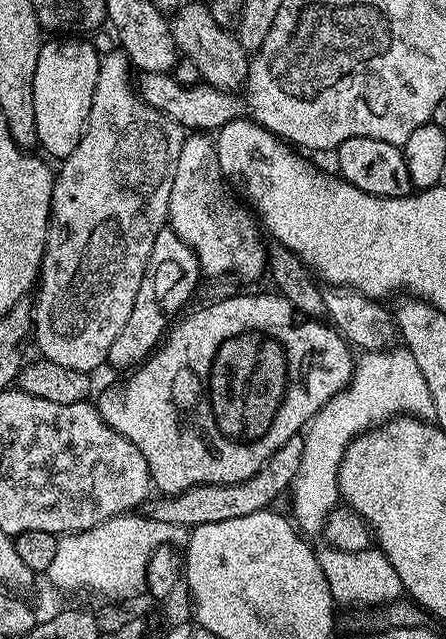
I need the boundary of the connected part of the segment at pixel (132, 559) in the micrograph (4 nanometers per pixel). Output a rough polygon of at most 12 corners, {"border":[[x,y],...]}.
{"border":[[140,513],[58,537],[57,590],[125,598],[180,526]]}

